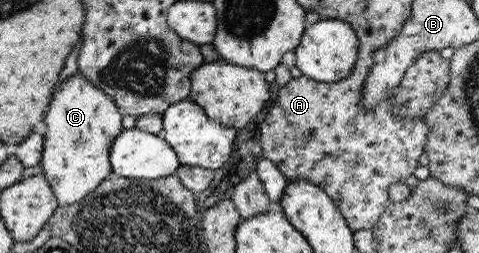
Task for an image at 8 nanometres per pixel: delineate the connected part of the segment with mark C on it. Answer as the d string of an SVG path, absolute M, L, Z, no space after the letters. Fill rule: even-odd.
M80 71L58 83L50 115L43 119L43 154L41 167L53 188L53 195L61 206L79 203L102 180L114 176L110 164L110 145L122 133L121 112L104 91L90 83Z

